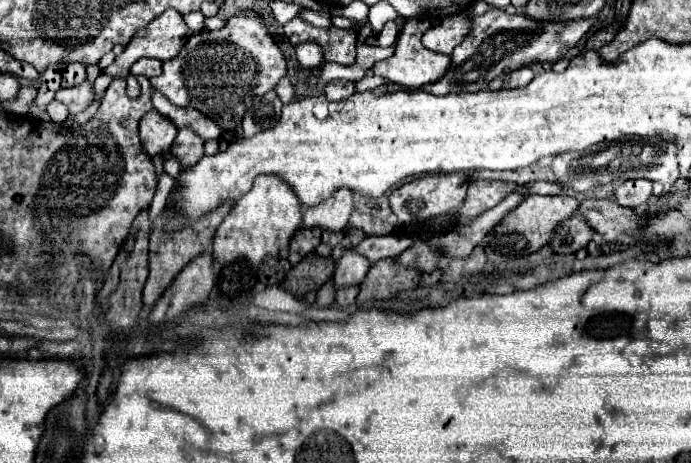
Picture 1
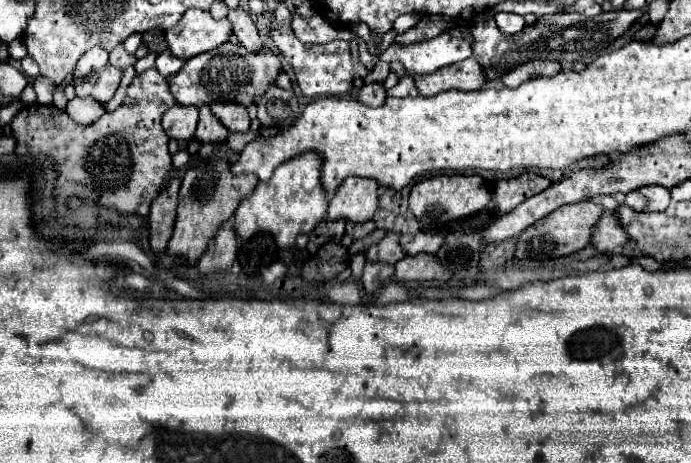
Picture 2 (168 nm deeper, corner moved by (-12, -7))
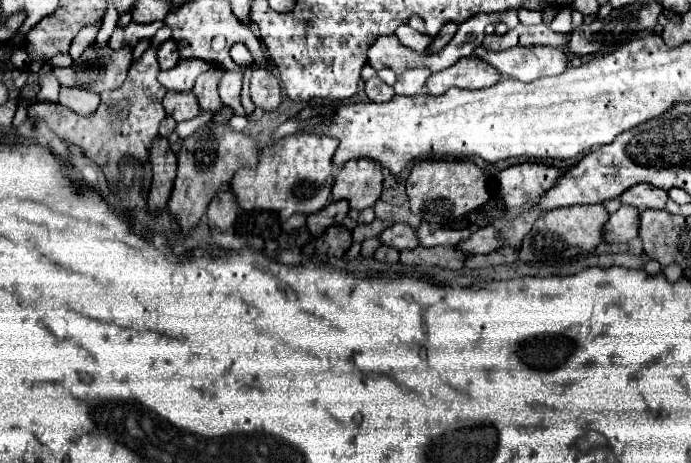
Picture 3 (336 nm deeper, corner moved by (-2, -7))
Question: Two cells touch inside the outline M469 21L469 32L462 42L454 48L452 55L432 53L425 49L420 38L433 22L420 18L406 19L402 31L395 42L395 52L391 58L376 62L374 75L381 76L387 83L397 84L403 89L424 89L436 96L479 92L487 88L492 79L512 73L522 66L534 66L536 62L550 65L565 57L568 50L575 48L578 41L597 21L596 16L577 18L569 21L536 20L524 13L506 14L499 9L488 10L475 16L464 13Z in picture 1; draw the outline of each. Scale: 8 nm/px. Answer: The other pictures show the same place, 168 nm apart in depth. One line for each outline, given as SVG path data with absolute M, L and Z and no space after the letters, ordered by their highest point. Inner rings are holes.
M499 9L488 10L480 16L470 12L464 15L469 21L469 32L454 48L447 72L437 82L424 86L425 92L436 96L479 92L487 88L492 79L512 73L522 66L536 67L536 62L548 62L547 65L550 65L565 57L568 50L575 48L597 21L596 16L569 21L536 20L524 13L512 16Z
M420 18L406 19L402 31L399 32L395 42L395 52L391 58L376 62L373 70L374 75L381 76L387 83L397 84L403 89L423 89L424 86L437 82L447 72L451 64L451 55L432 53L425 49L420 38L427 29L430 29L433 22L429 19Z

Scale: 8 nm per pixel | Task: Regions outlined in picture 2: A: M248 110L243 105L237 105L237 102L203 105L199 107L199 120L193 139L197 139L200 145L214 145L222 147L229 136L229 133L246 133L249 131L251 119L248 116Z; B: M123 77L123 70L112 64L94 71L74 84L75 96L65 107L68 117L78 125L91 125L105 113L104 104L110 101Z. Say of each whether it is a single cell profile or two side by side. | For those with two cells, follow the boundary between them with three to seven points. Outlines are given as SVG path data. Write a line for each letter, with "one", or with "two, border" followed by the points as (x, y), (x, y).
A: two, border (209, 106), (209, 110), (229, 132)
B: two, border (75, 96), (89, 96), (103, 104)

